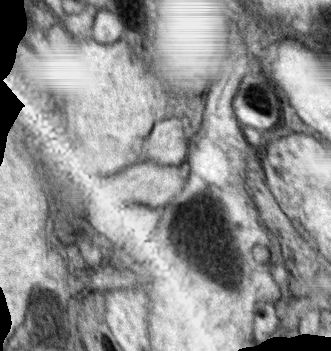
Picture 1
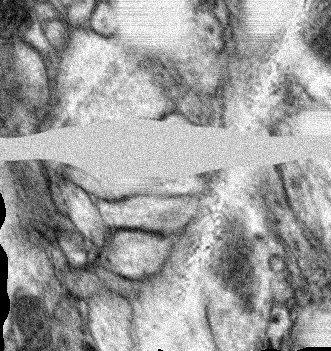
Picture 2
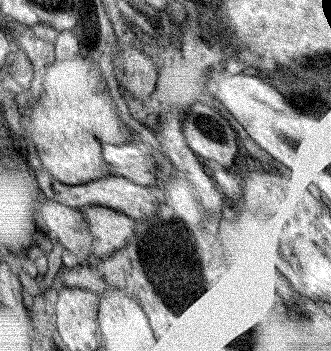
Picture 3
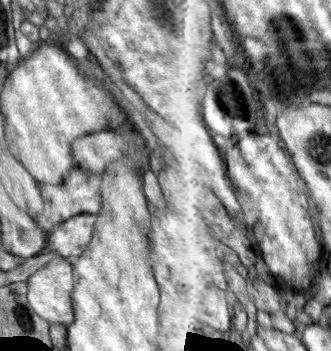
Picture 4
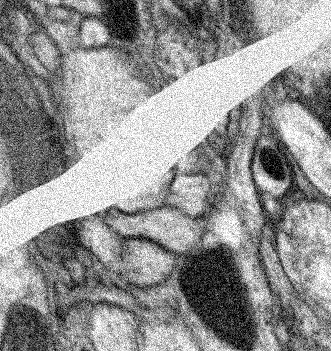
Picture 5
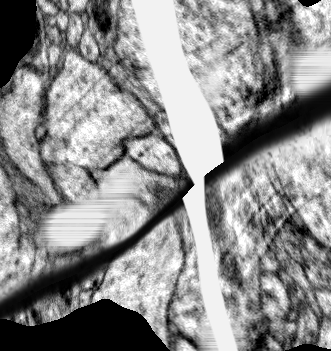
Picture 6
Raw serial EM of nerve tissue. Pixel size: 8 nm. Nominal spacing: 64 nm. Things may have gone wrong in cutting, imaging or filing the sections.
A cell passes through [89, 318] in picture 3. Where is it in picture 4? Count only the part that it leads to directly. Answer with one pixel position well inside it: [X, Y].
[49, 282]

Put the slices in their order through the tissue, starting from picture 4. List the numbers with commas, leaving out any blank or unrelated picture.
4, 6, 2, 1, 5, 3

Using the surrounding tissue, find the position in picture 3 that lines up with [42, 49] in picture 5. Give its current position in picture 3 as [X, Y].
[16, 66]

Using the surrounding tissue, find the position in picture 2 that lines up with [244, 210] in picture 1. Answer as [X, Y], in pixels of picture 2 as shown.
[264, 223]

